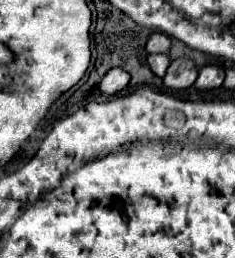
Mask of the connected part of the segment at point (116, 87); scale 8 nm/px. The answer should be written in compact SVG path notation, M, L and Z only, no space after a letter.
M112 68L100 82L100 92L106 96L116 96L120 94L130 82L130 74L120 70L120 68Z

